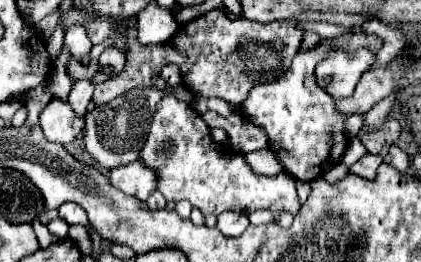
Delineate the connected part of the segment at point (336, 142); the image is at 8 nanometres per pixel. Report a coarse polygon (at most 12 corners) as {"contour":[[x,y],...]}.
{"contour":[[362,32],[296,54],[242,118],[264,128],[292,178],[310,182],[348,146],[346,116],[316,84],[332,48],[378,52]]}

